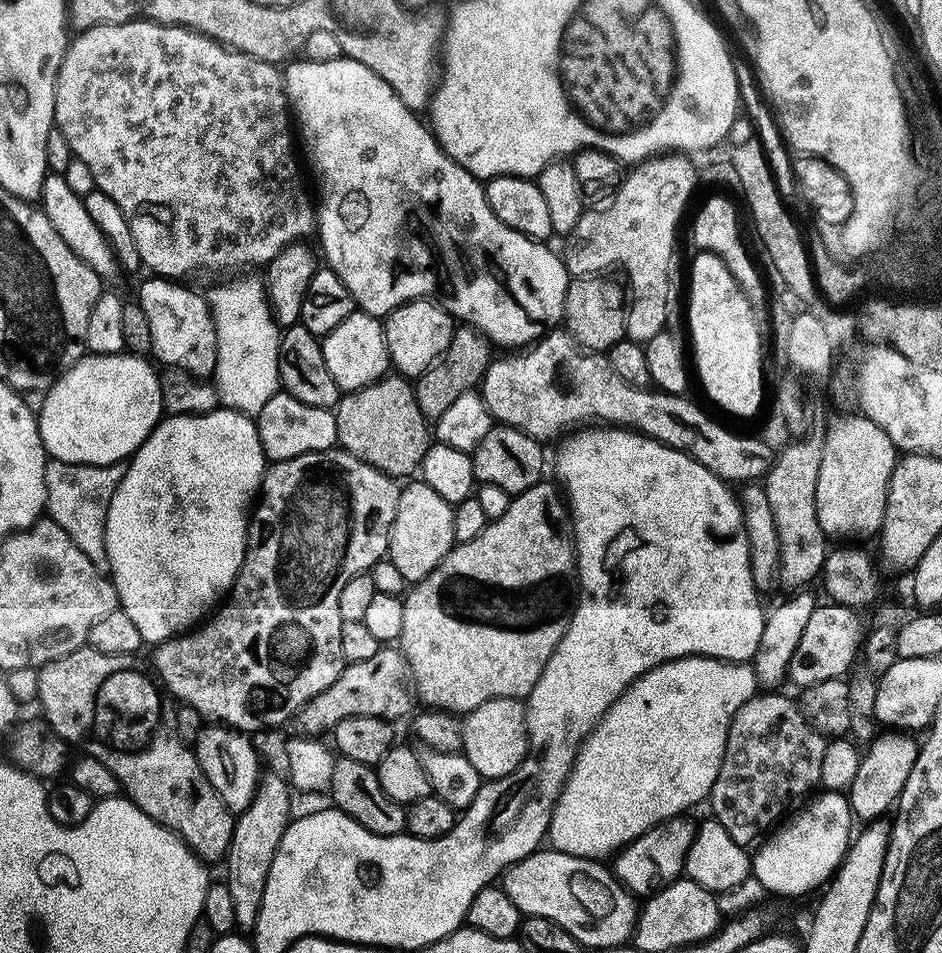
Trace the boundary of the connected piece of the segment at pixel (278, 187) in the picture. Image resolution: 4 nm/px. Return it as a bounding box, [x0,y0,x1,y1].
[56,18,318,278]

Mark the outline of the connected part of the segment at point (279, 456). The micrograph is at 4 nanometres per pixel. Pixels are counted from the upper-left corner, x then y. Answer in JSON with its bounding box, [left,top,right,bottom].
[256,390,338,464]

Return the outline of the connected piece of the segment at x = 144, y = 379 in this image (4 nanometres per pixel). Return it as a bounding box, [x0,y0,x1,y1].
[38,354,165,468]

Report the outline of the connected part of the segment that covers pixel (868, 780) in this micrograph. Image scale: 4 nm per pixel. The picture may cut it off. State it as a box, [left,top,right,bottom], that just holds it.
[847,730,921,822]

